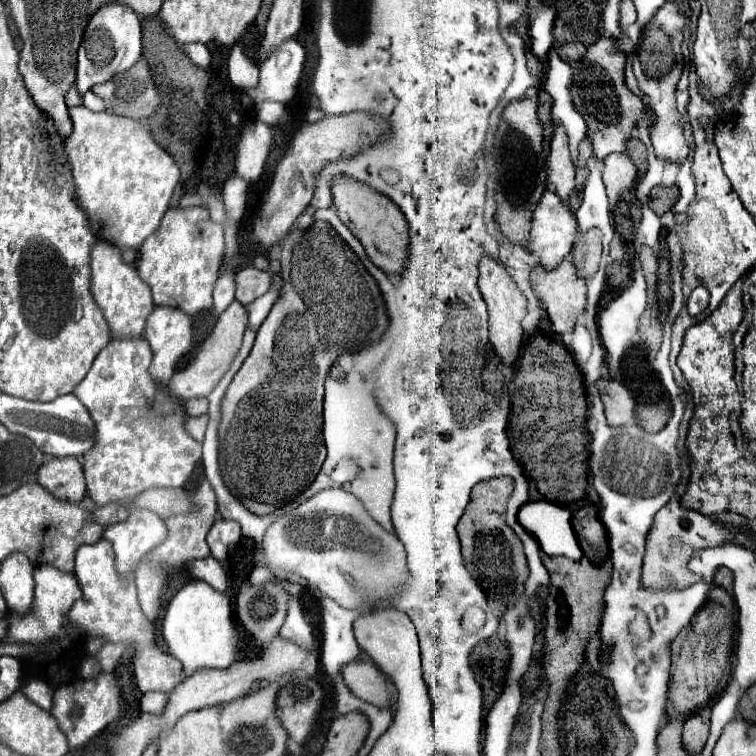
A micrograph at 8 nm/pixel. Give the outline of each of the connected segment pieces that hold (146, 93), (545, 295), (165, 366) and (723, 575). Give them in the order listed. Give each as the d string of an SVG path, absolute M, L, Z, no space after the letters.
M144 58L110 82L96 84L92 92L100 96L112 112L134 120L150 118L160 106L160 96Z
M566 258L554 270L536 266L536 270L532 272L530 278L532 278L532 286L534 286L536 294L544 300L544 306L548 306L548 316L544 316L544 320L550 322L552 332L558 332L558 334L572 332L578 316L584 314L584 306L586 306L586 278L576 274L574 262L570 258Z
M156 306L154 312L148 316L144 338L150 342L154 354L150 364L150 374L154 374L154 378L160 384L168 384L172 374L176 372L180 358L184 358L186 352L192 348L192 318L184 310L170 306Z
M718 568L718 570L716 570L716 574L714 574L714 584L716 584L716 586L726 588L728 592L732 592L732 584L734 584L732 572L730 572L728 568Z

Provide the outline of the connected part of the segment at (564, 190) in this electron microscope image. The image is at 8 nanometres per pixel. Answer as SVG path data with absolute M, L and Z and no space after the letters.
M556 126L554 136L552 136L552 144L550 144L550 156L548 156L548 182L552 186L552 190L562 198L568 200L570 192L574 190L574 174L576 174L576 166L570 158L570 150L568 150L568 138L564 132L564 126Z

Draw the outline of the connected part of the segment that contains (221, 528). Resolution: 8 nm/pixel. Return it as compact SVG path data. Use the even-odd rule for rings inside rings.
M218 518L212 526L212 530L208 532L206 540L208 540L208 546L212 550L212 556L222 562L228 556L228 552L238 546L240 538L242 538L242 532L240 532L238 522Z

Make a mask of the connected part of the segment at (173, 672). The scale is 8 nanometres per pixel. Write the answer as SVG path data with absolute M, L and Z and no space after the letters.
M102 538L96 544L80 546L76 552L74 574L82 588L82 598L74 602L74 606L66 616L68 634L82 630L82 634L88 638L96 636L96 638L104 638L106 642L122 642L124 646L130 646L134 650L133 675L138 688L142 692L152 692L152 690L172 692L182 680L182 664L158 648L154 622L148 620L140 608L134 578L122 578L118 574L114 566L114 550L110 542Z

